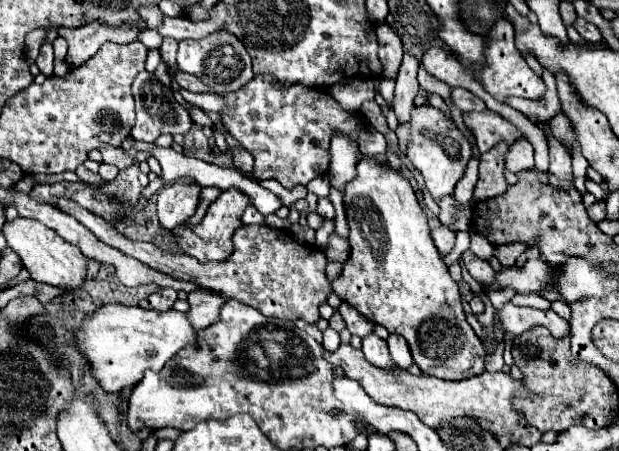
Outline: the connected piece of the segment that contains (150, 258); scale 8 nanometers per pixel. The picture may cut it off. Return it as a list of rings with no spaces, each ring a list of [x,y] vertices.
[[[58,200],[58,206],[62,208],[62,212],[66,212],[66,214],[74,216],[78,222],[82,222],[98,240],[102,240],[104,244],[124,252],[126,256],[132,256],[132,258],[148,264],[150,268],[156,268],[156,270],[160,270],[164,274],[170,274],[170,276],[174,276],[178,280],[190,280],[190,282],[200,284],[202,288],[216,290],[226,298],[236,298],[236,300],[256,308],[264,316],[274,316],[274,318],[284,318],[284,320],[302,318],[302,320],[314,324],[320,318],[318,306],[322,302],[326,302],[328,294],[332,292],[332,286],[330,286],[330,282],[328,282],[328,278],[324,274],[324,268],[326,268],[324,252],[318,246],[300,244],[290,230],[278,230],[278,228],[270,228],[270,226],[256,226],[256,224],[242,226],[242,228],[236,230],[232,237],[234,250],[232,256],[226,262],[204,262],[204,264],[200,264],[198,260],[194,260],[194,258],[190,258],[186,254],[172,254],[168,250],[160,250],[154,244],[130,240],[124,234],[120,234],[112,224],[106,224],[106,220],[98,220],[98,216],[90,216],[90,212],[78,212],[78,208],[74,208],[74,204],[70,204],[70,200]]]

